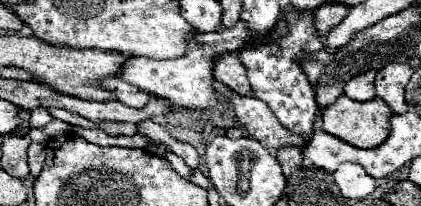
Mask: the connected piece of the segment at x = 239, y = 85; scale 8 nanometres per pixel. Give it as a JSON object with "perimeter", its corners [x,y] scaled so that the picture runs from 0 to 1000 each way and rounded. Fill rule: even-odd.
{"perimeter":[[[558,252],[553,262],[525,262],[525,272],[515,272],[515,291],[506,291],[506,369],[515,388],[525,388],[530,408],[539,408],[563,456],[577,456],[577,466],[596,456],[582,320],[568,301]]]}

